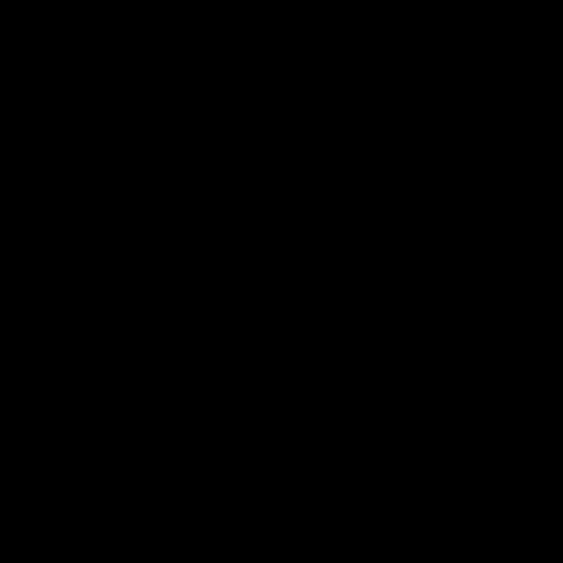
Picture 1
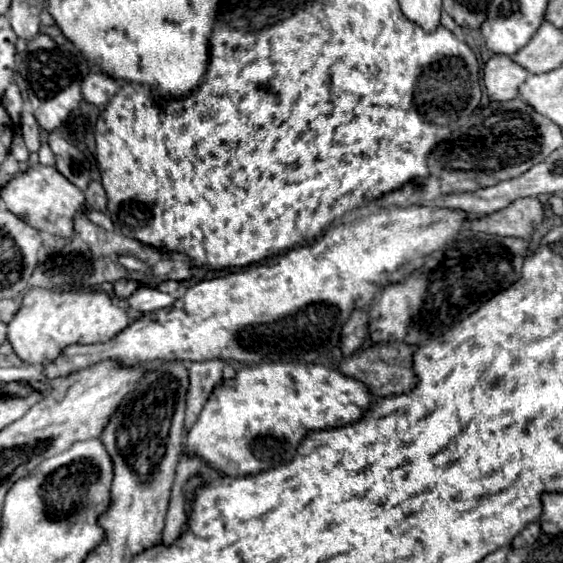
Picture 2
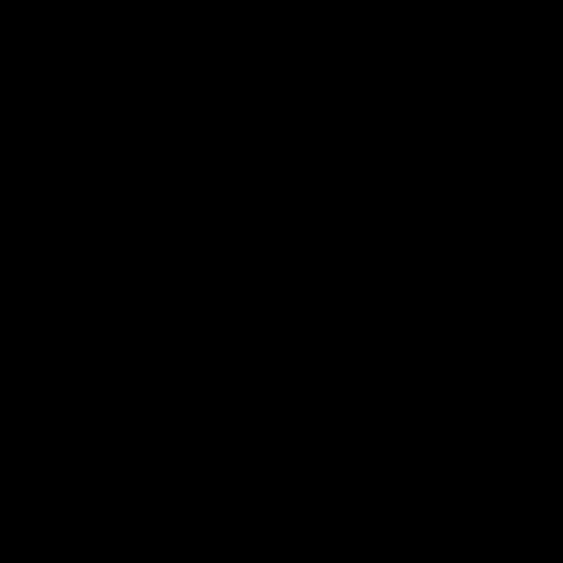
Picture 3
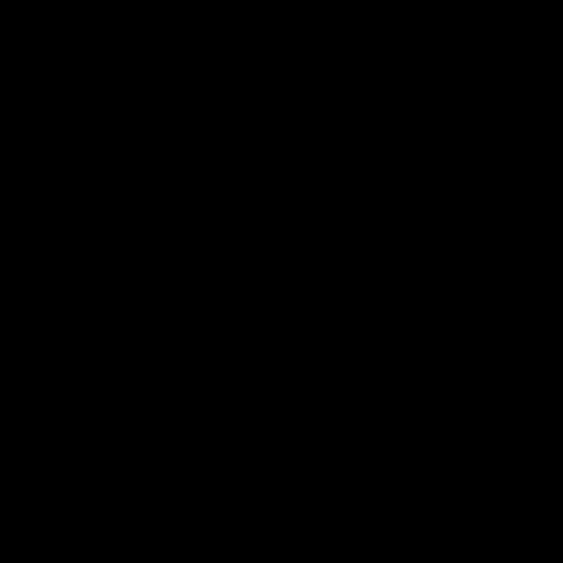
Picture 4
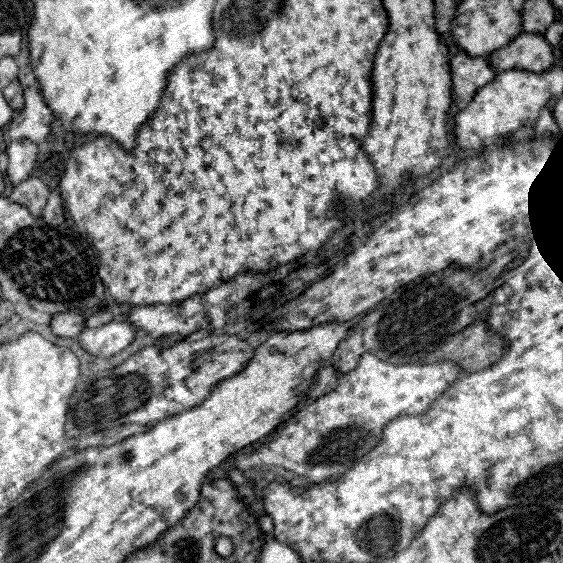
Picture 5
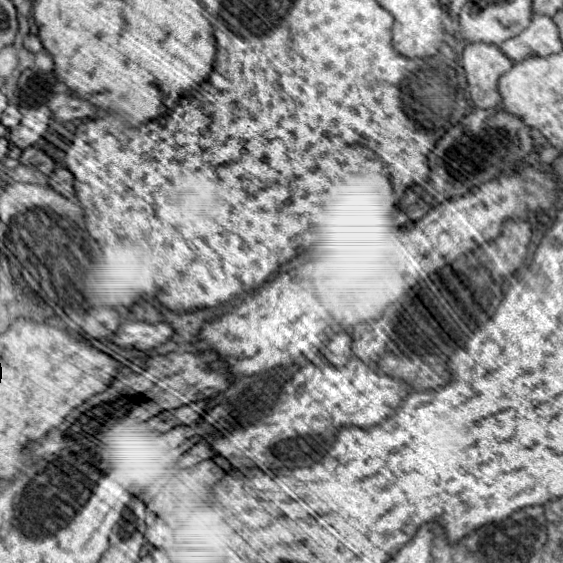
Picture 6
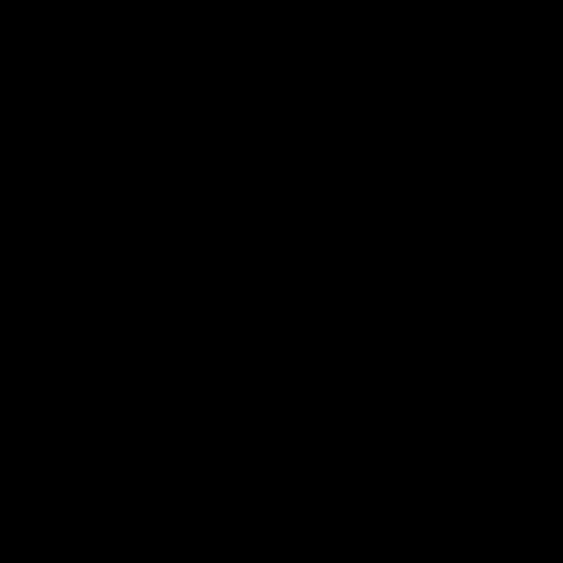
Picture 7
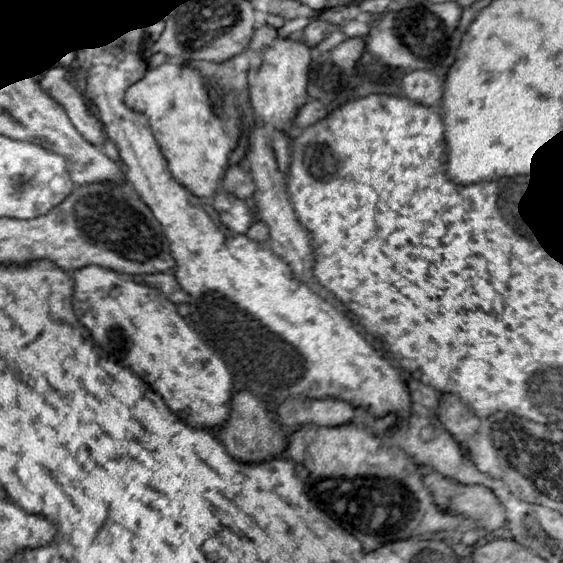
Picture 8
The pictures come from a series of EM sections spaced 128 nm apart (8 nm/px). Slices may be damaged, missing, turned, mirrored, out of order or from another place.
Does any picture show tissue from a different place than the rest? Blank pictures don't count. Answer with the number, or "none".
none

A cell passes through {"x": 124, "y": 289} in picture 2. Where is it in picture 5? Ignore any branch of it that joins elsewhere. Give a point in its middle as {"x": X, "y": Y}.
{"x": 67, "y": 325}

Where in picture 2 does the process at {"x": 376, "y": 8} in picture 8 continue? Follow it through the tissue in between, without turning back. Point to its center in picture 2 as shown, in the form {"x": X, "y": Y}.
{"x": 13, "y": 103}

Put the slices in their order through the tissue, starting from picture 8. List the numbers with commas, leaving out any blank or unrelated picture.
8, 2, 6, 5

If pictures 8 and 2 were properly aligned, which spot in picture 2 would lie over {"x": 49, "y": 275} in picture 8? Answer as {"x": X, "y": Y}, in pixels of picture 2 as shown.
{"x": 174, "y": 490}

